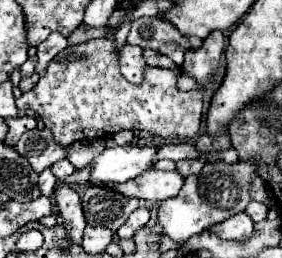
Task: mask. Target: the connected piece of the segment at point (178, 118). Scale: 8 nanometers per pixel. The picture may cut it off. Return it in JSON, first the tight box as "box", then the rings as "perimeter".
{"box":[16,39,202,147],"perimeter":[[[92,39],[82,45],[70,45],[58,53],[38,85],[16,99],[16,107],[20,111],[34,109],[42,123],[54,133],[56,143],[64,147],[76,141],[104,139],[122,129],[146,129],[170,141],[196,139],[202,119],[202,91],[178,91],[176,81],[178,77],[170,69],[146,67],[144,83],[132,85],[118,69],[114,41]]]}

